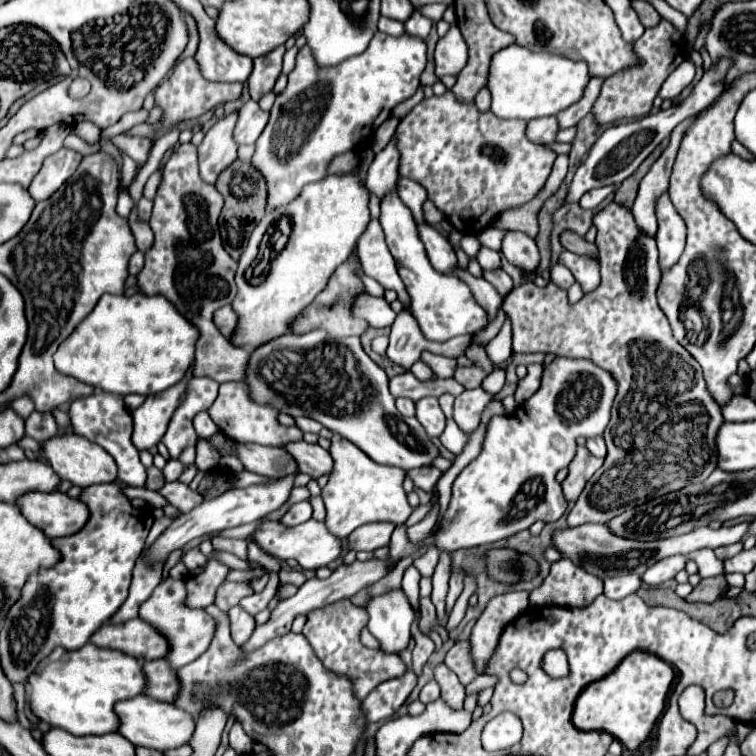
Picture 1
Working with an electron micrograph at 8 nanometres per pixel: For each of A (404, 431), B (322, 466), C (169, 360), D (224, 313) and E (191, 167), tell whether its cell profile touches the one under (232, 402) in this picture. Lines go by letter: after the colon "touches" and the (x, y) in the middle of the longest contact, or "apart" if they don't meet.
A: touches (258, 400)
B: touches (292, 441)
C: apart
D: apart
E: touches (231, 380)

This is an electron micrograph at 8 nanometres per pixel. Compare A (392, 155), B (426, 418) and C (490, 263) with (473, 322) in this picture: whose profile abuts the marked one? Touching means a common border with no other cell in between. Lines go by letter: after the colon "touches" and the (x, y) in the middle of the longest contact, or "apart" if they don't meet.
A: touches (389, 188)
B: apart
C: apart

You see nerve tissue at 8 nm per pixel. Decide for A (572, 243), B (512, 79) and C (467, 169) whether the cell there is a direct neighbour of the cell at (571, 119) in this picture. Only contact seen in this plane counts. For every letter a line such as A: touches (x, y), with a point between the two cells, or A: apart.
A: apart
B: touches (573, 104)
C: apart

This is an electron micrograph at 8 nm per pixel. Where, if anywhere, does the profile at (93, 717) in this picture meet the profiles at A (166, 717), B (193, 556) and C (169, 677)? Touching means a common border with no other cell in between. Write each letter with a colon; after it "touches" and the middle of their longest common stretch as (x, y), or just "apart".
A: touches (123, 700)
B: apart
C: touches (145, 677)

